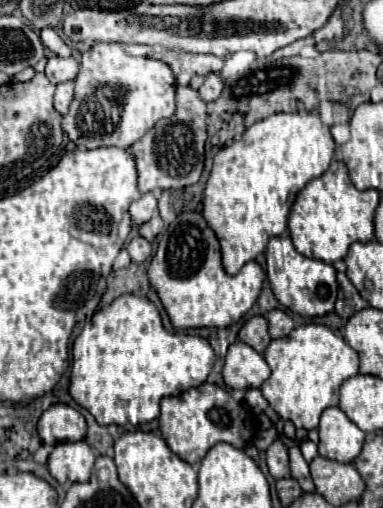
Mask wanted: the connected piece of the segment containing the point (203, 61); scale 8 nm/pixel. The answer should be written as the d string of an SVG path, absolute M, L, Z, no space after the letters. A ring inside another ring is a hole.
M153 52L151 56L157 60L163 60L171 66L179 86L187 86L195 74L207 76L207 74L219 72L223 68L221 58L215 58L215 56L177 56L177 54L169 56L165 52Z

